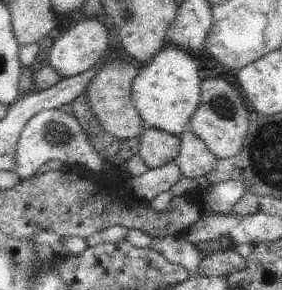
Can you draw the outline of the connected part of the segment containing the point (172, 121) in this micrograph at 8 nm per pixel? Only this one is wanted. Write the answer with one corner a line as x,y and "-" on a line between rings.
165,47
134,79
132,100
147,127
179,137
188,131
187,126
201,103
201,82
199,67
191,55
181,48

